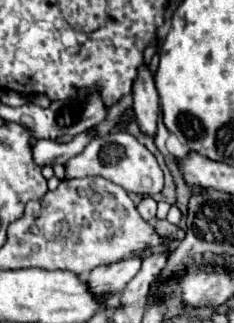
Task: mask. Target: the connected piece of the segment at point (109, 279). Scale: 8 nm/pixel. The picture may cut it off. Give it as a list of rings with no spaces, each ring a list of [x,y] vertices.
[[[130,258],[108,266],[94,268],[84,282],[88,282],[88,290],[96,294],[96,298],[104,298],[104,294],[120,294],[120,290],[136,276],[142,260]]]

